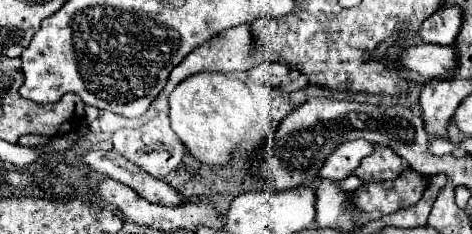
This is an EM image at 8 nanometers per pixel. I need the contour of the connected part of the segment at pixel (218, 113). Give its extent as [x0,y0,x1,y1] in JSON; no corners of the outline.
[169,72,273,166]

